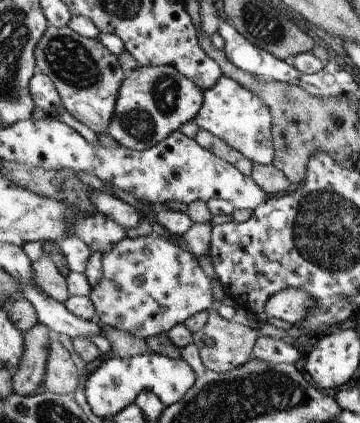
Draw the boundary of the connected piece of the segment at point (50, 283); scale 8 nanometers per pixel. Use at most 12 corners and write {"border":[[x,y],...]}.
{"border":[[48,254],[32,263],[37,286],[57,302],[69,299],[67,278]]}

